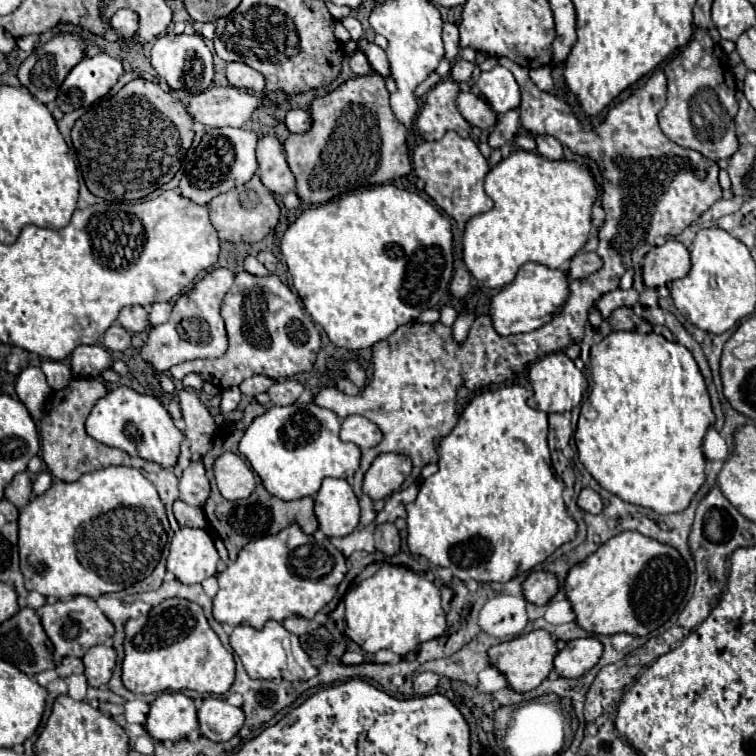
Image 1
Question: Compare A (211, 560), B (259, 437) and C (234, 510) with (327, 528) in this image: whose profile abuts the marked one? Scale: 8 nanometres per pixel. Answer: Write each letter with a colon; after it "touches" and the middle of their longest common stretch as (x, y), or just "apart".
A: apart
B: touches (330, 477)
C: touches (315, 514)

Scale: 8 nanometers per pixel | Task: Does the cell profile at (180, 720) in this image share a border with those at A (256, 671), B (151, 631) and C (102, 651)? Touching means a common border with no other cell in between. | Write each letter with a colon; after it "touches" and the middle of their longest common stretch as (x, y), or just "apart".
A: apart
B: touches (169, 691)
C: apart

